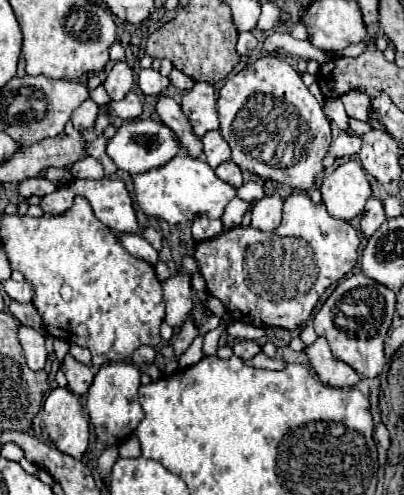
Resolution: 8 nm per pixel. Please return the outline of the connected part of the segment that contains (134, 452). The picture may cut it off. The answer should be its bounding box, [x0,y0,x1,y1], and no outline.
[119,434,141,458]

